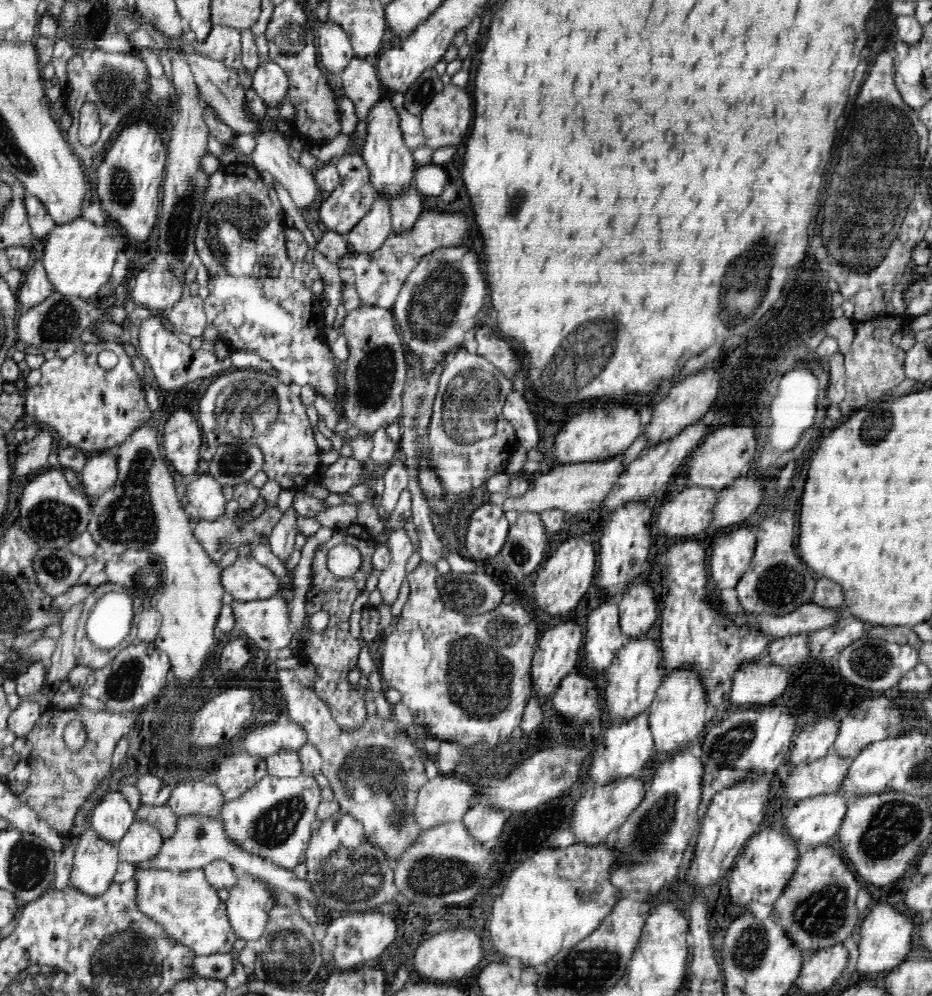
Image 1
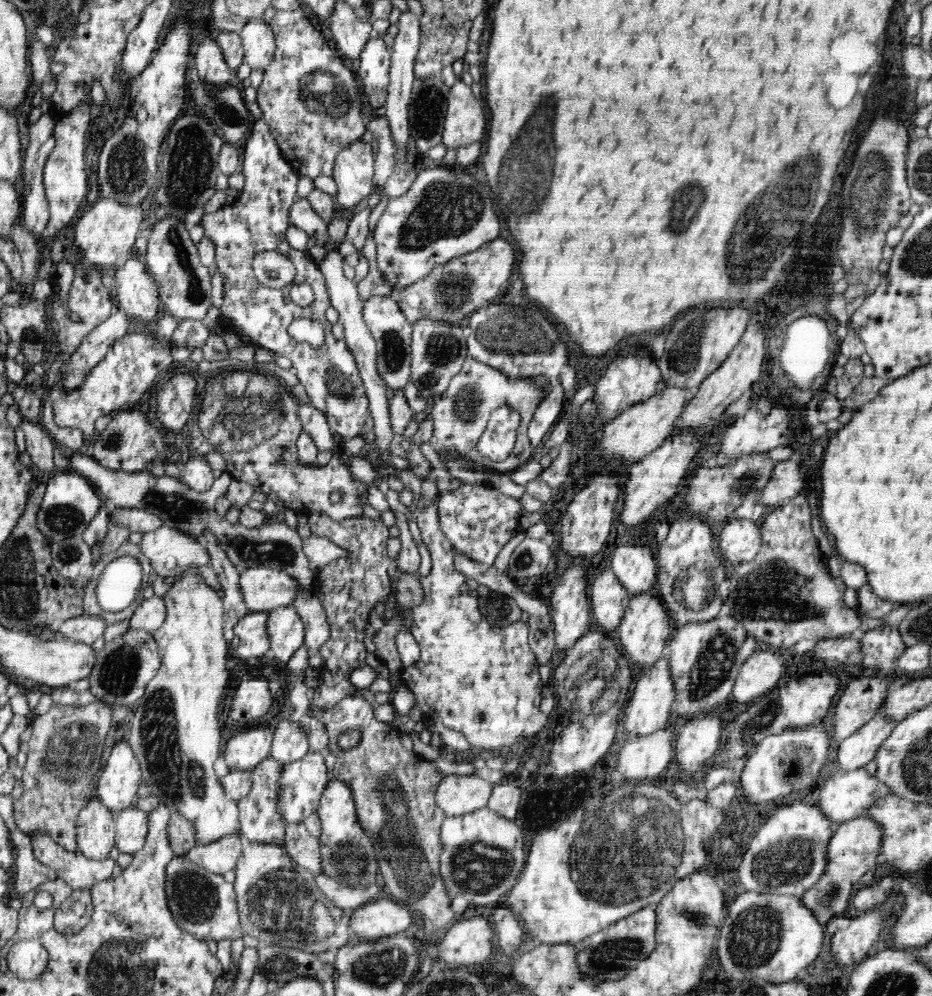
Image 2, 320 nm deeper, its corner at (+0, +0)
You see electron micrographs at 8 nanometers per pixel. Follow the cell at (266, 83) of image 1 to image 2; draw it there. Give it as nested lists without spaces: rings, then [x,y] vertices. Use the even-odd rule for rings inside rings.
[[[263,17],[248,20],[239,36],[245,53],[244,63],[254,70],[263,71],[272,64],[276,52],[276,38]]]

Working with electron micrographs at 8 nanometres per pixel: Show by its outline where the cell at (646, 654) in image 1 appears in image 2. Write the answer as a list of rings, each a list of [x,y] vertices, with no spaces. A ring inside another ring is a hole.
[[[648,592],[631,599],[624,618],[616,630],[622,644],[622,652],[626,652],[628,658],[634,660],[636,664],[652,668],[666,653],[666,642],[671,638],[673,629],[672,618],[661,600],[654,592]]]

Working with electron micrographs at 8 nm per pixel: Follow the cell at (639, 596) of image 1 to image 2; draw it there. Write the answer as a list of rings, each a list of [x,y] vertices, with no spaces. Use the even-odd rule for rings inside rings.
[[[620,542],[612,553],[612,570],[621,586],[632,597],[654,592],[656,584],[655,559],[648,546]]]

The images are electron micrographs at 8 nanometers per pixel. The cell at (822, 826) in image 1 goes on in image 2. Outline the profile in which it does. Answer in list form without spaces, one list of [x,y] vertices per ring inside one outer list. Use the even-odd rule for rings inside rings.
[[[864,767],[837,772],[830,780],[826,780],[821,788],[818,805],[820,805],[820,810],[824,813],[824,816],[834,826],[863,816],[863,813],[878,798],[884,798],[884,796],[893,794],[888,785],[884,785],[884,782],[876,780],[876,777],[872,777],[872,774],[868,773],[868,769]]]

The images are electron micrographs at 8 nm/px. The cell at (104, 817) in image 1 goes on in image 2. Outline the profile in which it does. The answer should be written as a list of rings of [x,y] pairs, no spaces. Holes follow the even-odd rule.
[[[118,742],[98,780],[97,797],[116,814],[134,804],[141,779],[141,766],[132,747],[128,742]]]

